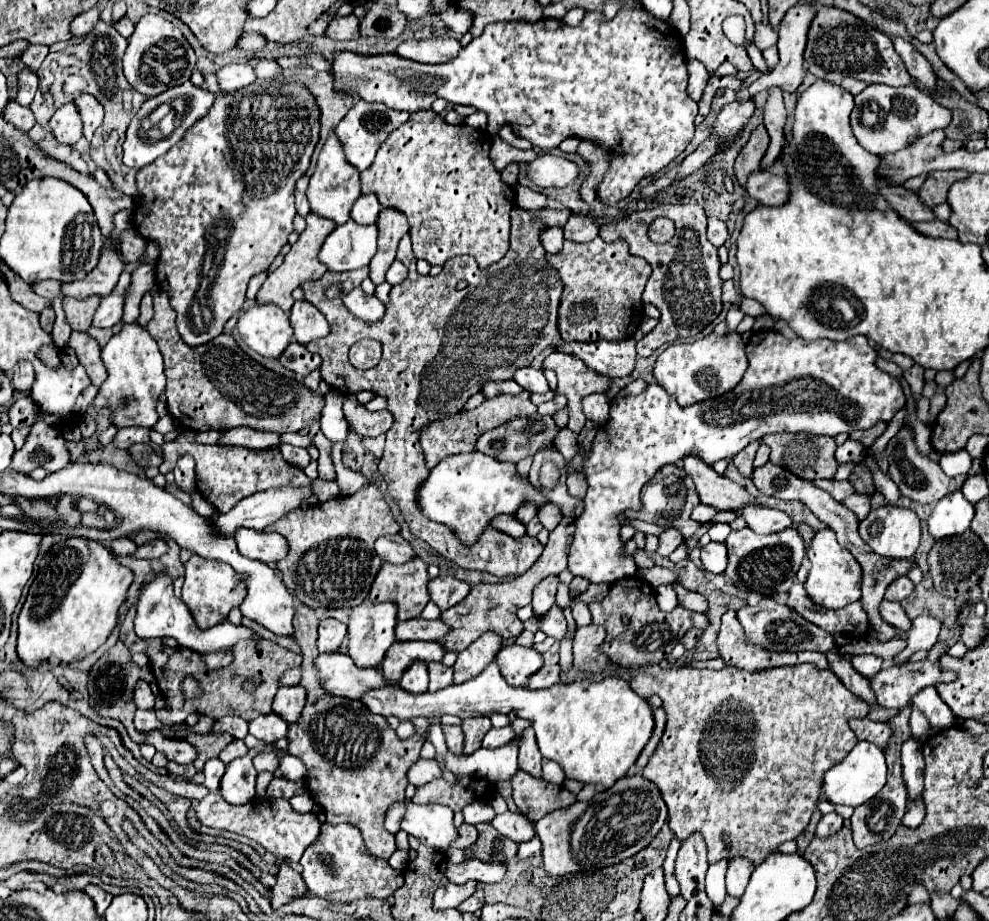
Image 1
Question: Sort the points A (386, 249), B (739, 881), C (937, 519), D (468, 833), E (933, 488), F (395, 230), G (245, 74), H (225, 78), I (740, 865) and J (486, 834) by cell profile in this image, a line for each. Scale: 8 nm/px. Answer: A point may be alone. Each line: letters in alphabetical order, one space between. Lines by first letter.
A F
B I
C
D
E
G H
J

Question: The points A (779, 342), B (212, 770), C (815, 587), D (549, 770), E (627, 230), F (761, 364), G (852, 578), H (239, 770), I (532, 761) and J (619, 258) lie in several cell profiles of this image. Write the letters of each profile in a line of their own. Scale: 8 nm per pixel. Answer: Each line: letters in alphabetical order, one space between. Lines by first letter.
A F
B
C G
D
E
H
I
J

